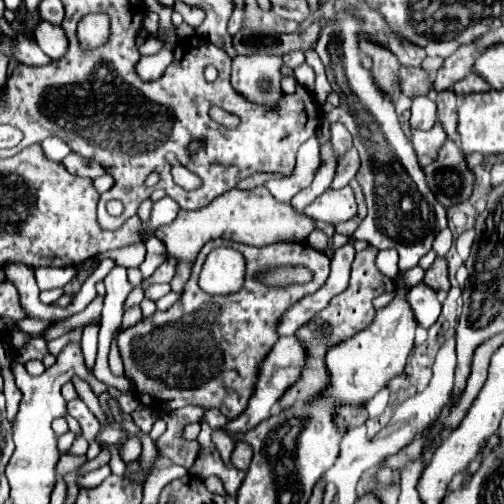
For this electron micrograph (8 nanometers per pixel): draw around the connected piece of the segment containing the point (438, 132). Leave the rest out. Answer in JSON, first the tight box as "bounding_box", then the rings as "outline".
{"bounding_box":[410,123,446,159],"outline":[[[438,123],[430,131],[410,129],[410,143],[414,145],[416,155],[428,155],[434,159],[444,141],[446,141],[446,133],[444,133],[442,125],[438,125]]]}

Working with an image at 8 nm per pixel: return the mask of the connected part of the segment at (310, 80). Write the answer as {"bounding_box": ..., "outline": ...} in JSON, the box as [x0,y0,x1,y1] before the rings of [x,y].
{"bounding_box":[294,63,314,93],"outline":[[[308,63],[300,65],[298,69],[294,69],[294,75],[296,75],[298,83],[300,83],[300,85],[306,85],[306,89],[308,89],[310,93],[314,91],[314,69],[312,69]]]}

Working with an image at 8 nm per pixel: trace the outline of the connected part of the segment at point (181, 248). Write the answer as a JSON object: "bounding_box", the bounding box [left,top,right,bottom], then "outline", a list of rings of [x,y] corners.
{"bounding_box":[156,189,314,293],"outline":[[[232,189],[232,191],[226,191],[220,197],[216,197],[204,209],[180,211],[178,221],[174,221],[174,225],[166,225],[166,227],[158,229],[156,235],[164,241],[168,255],[174,255],[180,259],[178,273],[174,275],[174,281],[170,281],[170,285],[172,285],[172,291],[182,293],[198,251],[210,239],[224,237],[224,239],[232,239],[232,241],[242,241],[246,245],[264,247],[264,245],[282,243],[282,241],[284,243],[306,241],[312,231],[314,231],[314,225],[306,215],[300,215],[300,221],[298,221],[296,211],[292,211],[292,207],[288,203],[274,201],[274,197],[270,195],[268,189],[248,189],[248,191]]]}

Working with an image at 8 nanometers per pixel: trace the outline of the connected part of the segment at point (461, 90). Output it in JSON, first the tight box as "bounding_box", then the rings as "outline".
{"bounding_box":[454,73,490,95],"outline":[[[470,73],[470,77],[464,77],[462,81],[458,81],[458,85],[454,85],[454,93],[456,95],[470,95],[472,91],[488,91],[490,87],[486,87],[486,81],[478,81],[478,77],[474,77],[474,73]]]}

